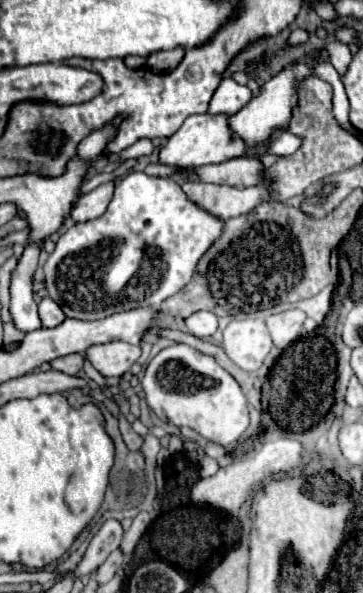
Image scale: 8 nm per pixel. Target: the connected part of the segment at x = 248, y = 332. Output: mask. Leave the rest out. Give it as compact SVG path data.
M234 320L224 330L224 352L246 372L258 370L272 348L272 338L264 320Z

